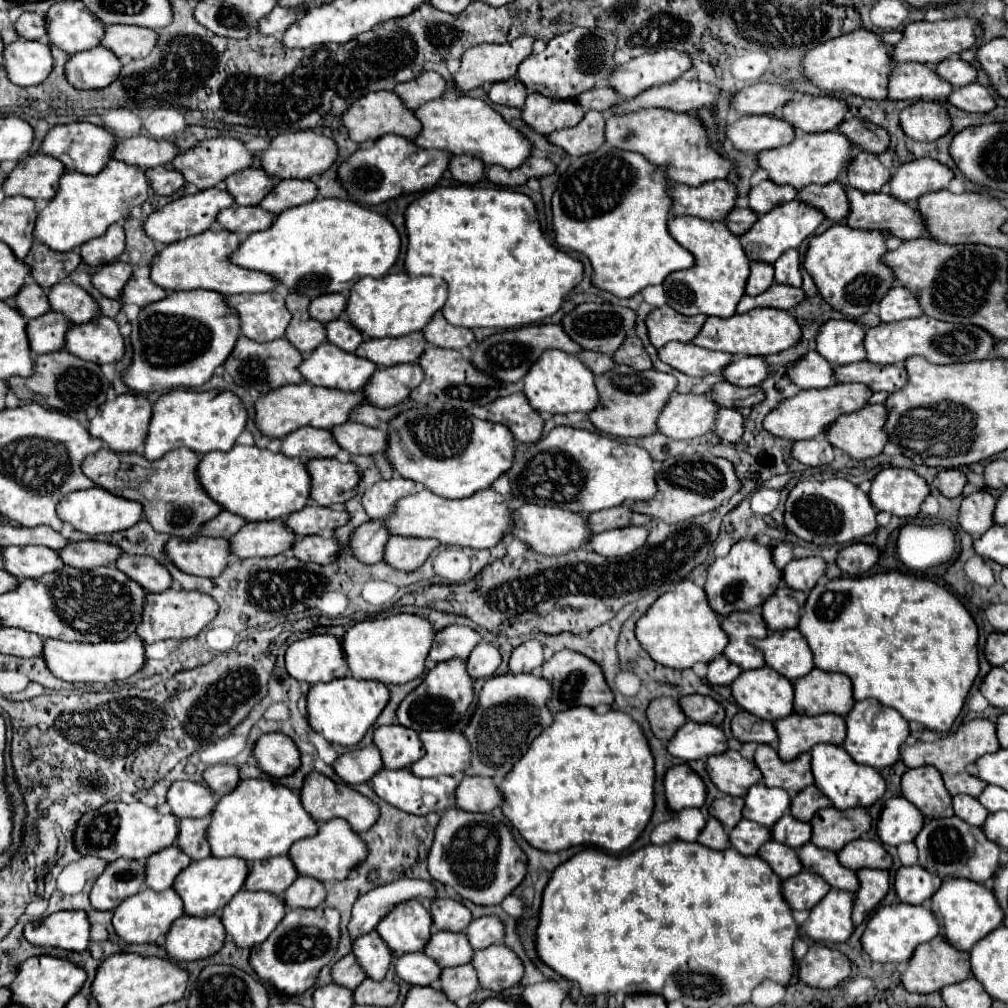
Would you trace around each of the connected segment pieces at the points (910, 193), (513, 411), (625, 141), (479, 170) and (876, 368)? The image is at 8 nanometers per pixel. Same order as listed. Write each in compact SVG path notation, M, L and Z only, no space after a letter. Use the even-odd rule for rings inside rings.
M919 158L897 168L889 180L889 192L897 200L915 204L923 194L949 186L955 178L953 170L933 158Z
M523 392L497 398L497 402L489 406L489 420L505 424L513 432L515 440L525 444L537 442L545 424L541 414L529 404Z
M641 108L619 116L613 114L607 118L605 138L611 146L645 154L645 158L651 158L653 164L667 166L667 174L675 184L701 186L709 180L727 178L729 172L735 170L735 160L727 160L717 150L713 150L707 130L701 118L695 114L665 108Z
M453 156L449 170L453 178L461 184L477 184L481 178L485 178L485 164L477 162L477 158Z
M869 360L853 362L835 368L837 382L861 382L867 384L873 392L897 392L907 384L905 366L897 364L875 364Z

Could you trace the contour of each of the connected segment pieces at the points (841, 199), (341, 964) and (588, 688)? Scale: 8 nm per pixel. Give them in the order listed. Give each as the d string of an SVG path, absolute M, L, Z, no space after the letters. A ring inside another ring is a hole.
M829 182L823 186L807 186L799 192L799 198L803 202L811 202L817 208L825 210L825 216L831 220L843 220L847 218L851 206L845 194L845 186L841 182Z
M347 954L345 958L341 958L339 962L333 964L331 976L333 976L335 984L345 986L349 990L355 990L367 978L365 972L361 970L361 966L357 964L357 960L355 960L353 954Z
M571 650L555 652L551 656L551 660L547 660L541 666L541 678L551 682L551 686L553 686L553 694L547 702L551 712L563 712L563 710L575 708L575 706L597 708L601 704L613 702L613 694L611 694L603 674L601 674L601 668L595 662L589 662L589 658L585 658L581 654L573 654Z

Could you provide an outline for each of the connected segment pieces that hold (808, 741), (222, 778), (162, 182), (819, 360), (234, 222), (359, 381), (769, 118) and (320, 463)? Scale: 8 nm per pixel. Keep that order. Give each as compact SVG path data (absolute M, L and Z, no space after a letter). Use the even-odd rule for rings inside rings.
M789 714L789 718L781 718L775 722L775 730L779 736L777 754L787 762L797 754L809 752L819 742L841 744L845 738L845 720L837 714Z
M219 764L219 766L209 766L205 772L203 772L203 780L205 780L205 786L209 790L213 790L213 794L217 798L221 798L223 794L229 794L237 782L239 782L239 772L235 766L229 766L229 764Z
M167 164L147 170L147 178L151 182L153 192L157 192L161 196L173 196L185 186L183 174L179 170L175 170L173 166L167 166Z
M807 352L801 360L787 368L791 382L799 388L829 388L835 384L833 366L819 352Z
M231 206L227 210L221 210L221 214L217 216L217 222L223 228L245 238L253 232L267 230L275 222L275 218L277 214L271 214L261 206Z
M323 342L313 354L301 362L301 374L307 382L325 388L337 388L343 392L361 390L375 374L377 366L371 360L345 352L329 342Z
M775 114L739 116L727 124L727 138L741 152L761 152L793 142L795 128Z
M315 458L307 462L311 474L311 498L319 506L345 504L357 494L361 480L353 462L339 462L337 458Z

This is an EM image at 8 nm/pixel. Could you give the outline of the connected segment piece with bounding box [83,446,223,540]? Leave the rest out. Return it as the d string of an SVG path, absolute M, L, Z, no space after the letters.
M105 446L97 454L85 458L83 470L97 486L109 490L111 494L141 502L145 510L145 520L157 532L191 540L211 518L223 512L223 508L213 498L209 498L209 494L197 480L197 460L199 456L189 448L171 450L161 460L147 460L143 454L121 454Z

